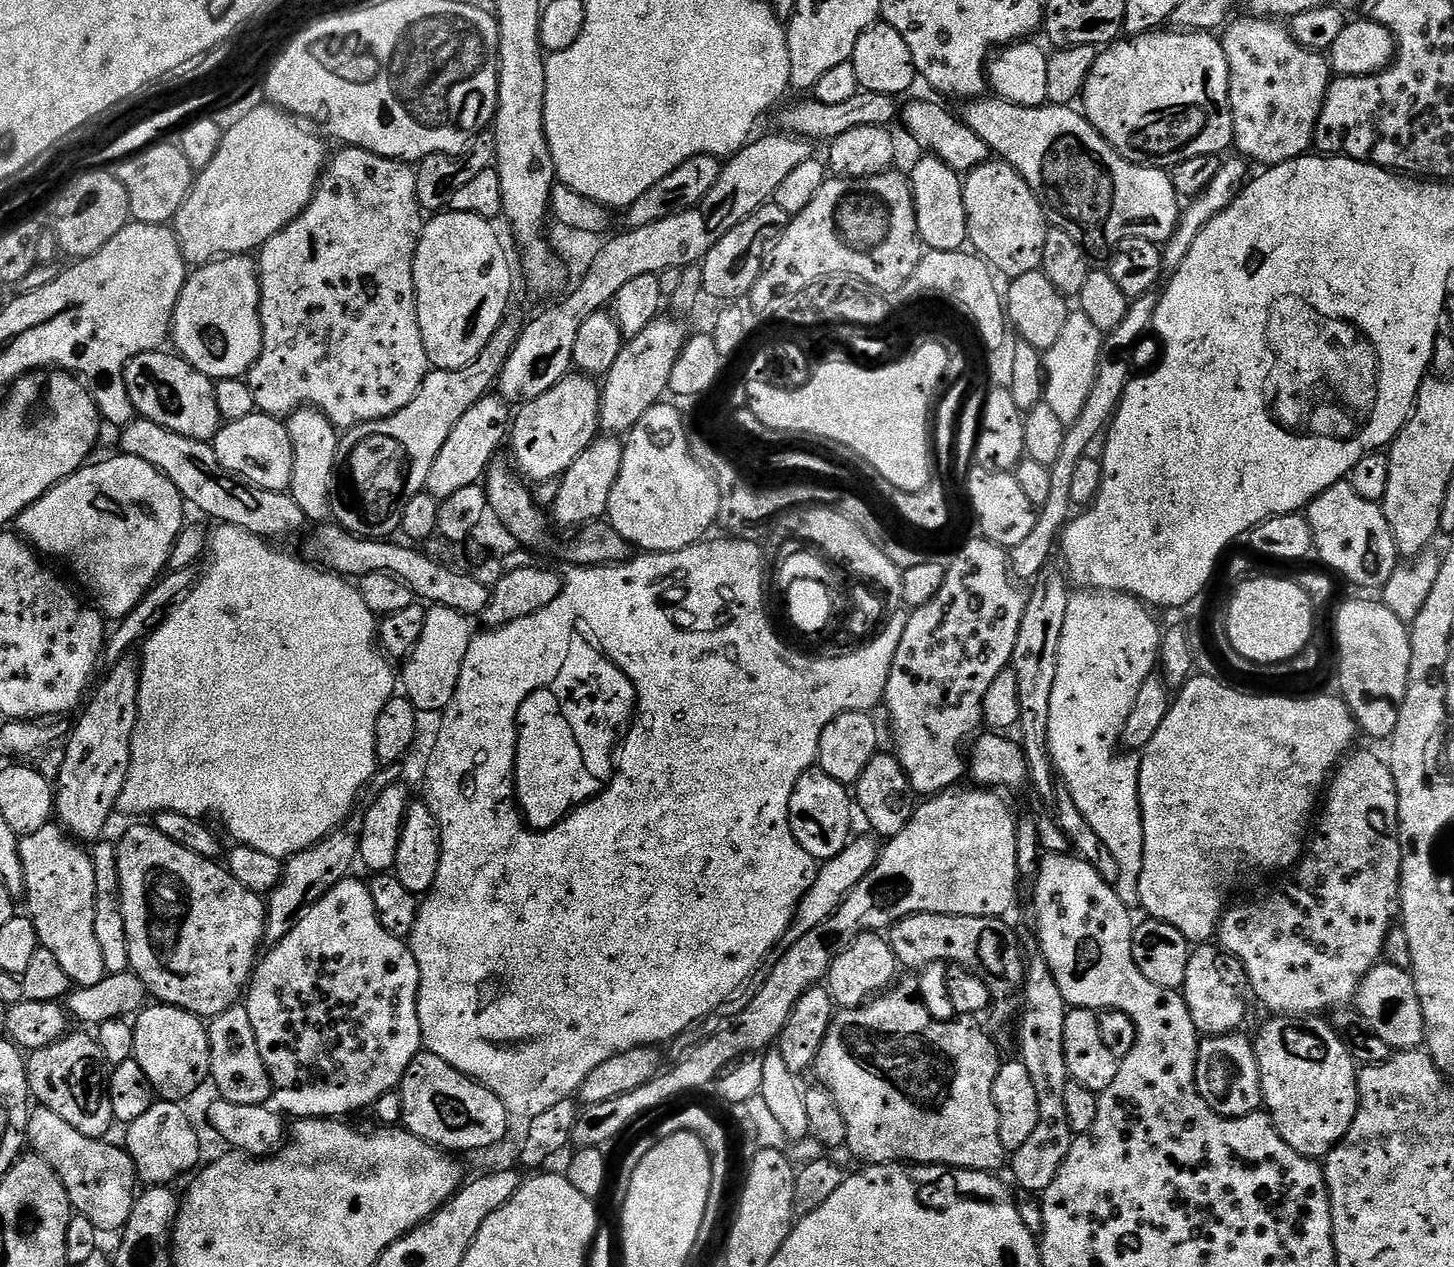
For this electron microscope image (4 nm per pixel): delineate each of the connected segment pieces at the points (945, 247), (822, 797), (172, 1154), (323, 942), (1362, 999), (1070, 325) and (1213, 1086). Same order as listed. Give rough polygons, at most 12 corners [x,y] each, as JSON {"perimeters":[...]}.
{"perimeters":[[[924,154],[910,183],[923,247],[968,244],[961,173]],[[825,772],[790,794],[790,831],[818,862],[850,842],[854,800]],[[175,1101],[126,1128],[137,1177],[166,1186],[199,1165],[196,1129]],[[362,879],[246,989],[274,1104],[348,1118],[422,1051],[418,962]],[[1381,962],[1354,1008],[1394,1050],[1425,1043],[1407,967]],[[1069,311],[1042,356],[1043,399],[1074,422],[1090,398],[1105,337]],[[1201,1039],[1196,1089],[1219,1116],[1264,1102],[1253,1041]]]}

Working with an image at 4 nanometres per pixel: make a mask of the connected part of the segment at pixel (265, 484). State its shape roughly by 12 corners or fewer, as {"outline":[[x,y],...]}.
{"outline":[[277,417],[227,421],[218,462],[262,490],[288,492],[294,450]]}

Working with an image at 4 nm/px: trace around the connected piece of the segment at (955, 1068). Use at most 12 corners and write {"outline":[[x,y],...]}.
{"outline":[[905,975],[814,1073],[865,1165],[999,1173],[998,1045]]}

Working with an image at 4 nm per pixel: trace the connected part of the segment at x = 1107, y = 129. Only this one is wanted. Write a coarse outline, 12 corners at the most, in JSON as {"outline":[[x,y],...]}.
{"outline":[[1210,32],[1121,38],[1082,111],[1124,160],[1233,147]]}

